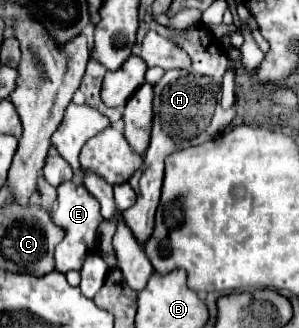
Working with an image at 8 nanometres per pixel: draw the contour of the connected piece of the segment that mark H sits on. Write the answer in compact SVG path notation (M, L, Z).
M196 22L182 32L184 36L170 36L170 40L188 52L192 66L190 70L166 70L164 76L154 84L154 120L150 146L144 154L142 168L128 182L136 192L136 204L124 212L124 222L130 226L140 244L150 238L154 228L154 212L158 208L160 186L164 178L164 158L176 150L198 146L220 136L234 118L234 112L224 112L220 106L222 76L230 66L220 40L210 34L202 22Z

